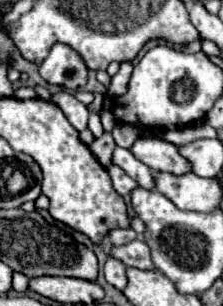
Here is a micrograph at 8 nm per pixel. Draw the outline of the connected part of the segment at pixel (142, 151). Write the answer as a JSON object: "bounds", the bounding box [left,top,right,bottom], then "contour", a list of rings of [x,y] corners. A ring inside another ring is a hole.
{"bounds":[131,137,191,175],"contour":[[[139,137],[131,153],[153,171],[165,171],[171,175],[185,175],[191,171],[191,163],[179,155],[179,149],[157,137]]]}

